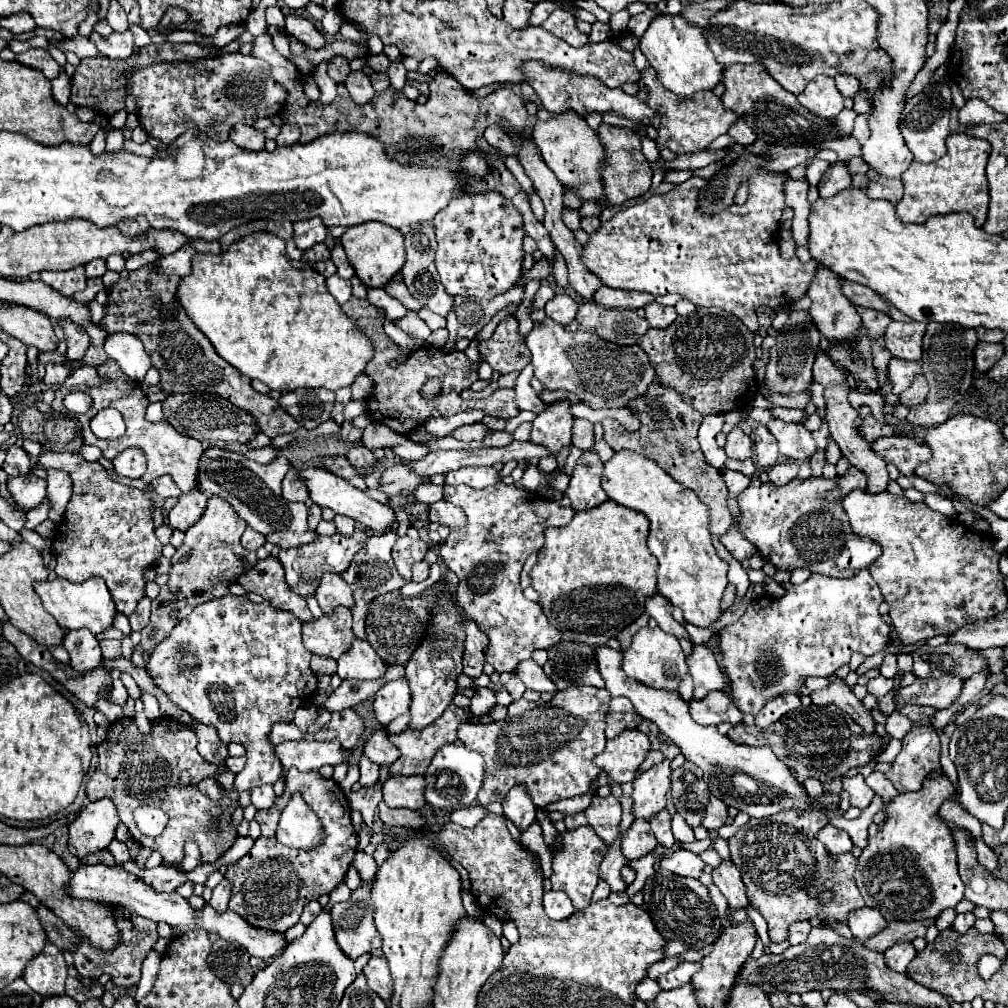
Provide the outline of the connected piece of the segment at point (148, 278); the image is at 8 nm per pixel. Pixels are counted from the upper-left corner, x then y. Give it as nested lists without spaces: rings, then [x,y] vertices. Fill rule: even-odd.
[[[144,266],[128,274],[128,278],[118,280],[110,292],[108,302],[104,306],[106,314],[98,324],[108,334],[114,332],[128,332],[142,340],[144,348],[152,358],[152,366],[162,374],[162,390],[166,394],[186,394],[186,392],[214,392],[232,406],[240,410],[248,410],[256,418],[256,424],[266,436],[278,436],[296,432],[300,424],[292,418],[278,400],[270,398],[268,394],[260,394],[252,388],[252,380],[240,374],[234,366],[228,366],[224,358],[220,358],[214,346],[204,338],[204,334],[190,322],[186,312],[174,300],[174,290],[178,284],[178,276],[164,276]]]

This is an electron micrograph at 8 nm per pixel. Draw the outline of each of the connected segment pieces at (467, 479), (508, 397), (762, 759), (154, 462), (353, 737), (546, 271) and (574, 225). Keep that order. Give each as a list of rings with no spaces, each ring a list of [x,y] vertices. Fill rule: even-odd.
[[[464,468],[444,474],[444,484],[468,484],[472,488],[486,488],[498,482],[498,472],[490,468]]]
[[[350,298],[350,300],[342,306],[342,310],[344,310],[346,316],[354,318],[356,328],[362,330],[362,334],[366,334],[366,336],[372,340],[372,344],[374,344],[374,356],[368,360],[368,366],[366,366],[366,374],[374,380],[374,390],[372,390],[372,396],[368,398],[368,412],[372,414],[374,420],[384,422],[388,428],[392,428],[392,430],[396,430],[396,432],[412,432],[416,426],[422,426],[422,424],[430,418],[430,412],[432,412],[432,410],[436,410],[436,398],[444,398],[444,416],[452,416],[452,414],[458,414],[458,412],[470,410],[470,408],[478,408],[478,410],[482,410],[482,412],[488,414],[488,416],[506,418],[506,420],[508,420],[508,418],[514,418],[514,416],[520,412],[518,406],[516,406],[516,402],[514,402],[514,392],[512,392],[512,390],[502,390],[502,388],[500,388],[500,390],[496,390],[490,398],[484,398],[484,400],[462,400],[462,398],[460,398],[460,390],[468,388],[474,380],[478,380],[478,364],[472,364],[472,362],[464,356],[464,352],[458,352],[458,350],[454,350],[454,352],[444,352],[442,348],[420,348],[420,350],[412,352],[408,360],[400,362],[400,364],[394,368],[390,362],[392,362],[394,358],[398,358],[396,344],[384,334],[384,328],[382,328],[384,318],[378,316],[376,308],[374,308],[368,300]],[[430,378],[438,378],[438,380],[442,382],[442,392],[440,392],[436,398],[432,398],[432,400],[428,400],[428,398],[424,398],[424,396],[420,394],[422,386],[424,386]]]
[[[598,646],[596,648],[596,664],[598,670],[606,682],[606,690],[610,696],[626,696],[634,704],[638,716],[652,720],[668,738],[680,746],[680,752],[690,760],[692,764],[700,766],[704,770],[704,782],[708,784],[712,796],[720,798],[724,804],[734,806],[736,810],[742,810],[750,814],[752,818],[762,818],[776,814],[776,810],[808,810],[816,808],[828,814],[828,808],[834,806],[838,808],[840,804],[840,794],[834,792],[824,792],[822,796],[814,798],[806,792],[806,788],[796,782],[796,774],[784,766],[776,758],[770,746],[744,746],[732,742],[728,736],[722,736],[716,726],[700,726],[690,718],[688,712],[688,702],[680,698],[678,692],[664,692],[656,690],[650,686],[644,686],[642,682],[636,682],[624,674],[620,668],[622,652],[612,650],[608,646]]]
[[[108,358],[108,362],[104,362],[104,366],[96,366],[96,370],[98,370],[98,376],[100,378],[106,378],[106,382],[102,382],[100,386],[80,384],[76,388],[70,388],[70,390],[88,392],[94,398],[92,408],[86,414],[76,416],[78,422],[82,424],[82,440],[84,440],[84,444],[98,446],[102,450],[102,456],[108,458],[108,460],[112,460],[116,454],[120,454],[126,448],[140,448],[146,454],[146,466],[148,466],[146,472],[144,472],[144,476],[140,478],[144,484],[150,484],[154,478],[158,478],[162,474],[168,474],[168,476],[172,476],[172,480],[176,482],[176,486],[182,492],[188,492],[188,490],[196,488],[196,480],[198,480],[198,458],[202,456],[204,446],[198,440],[194,440],[194,438],[188,438],[188,436],[180,434],[166,420],[160,420],[156,424],[148,422],[146,420],[146,406],[150,402],[148,402],[146,394],[142,392],[142,388],[140,388],[138,382],[132,382],[132,378],[124,378],[124,374],[120,374],[120,366],[116,366],[116,362],[112,362],[112,358]],[[104,406],[116,408],[122,414],[122,418],[126,422],[126,434],[124,436],[114,438],[114,440],[102,440],[102,438],[98,438],[98,436],[92,434],[90,420]]]
[[[340,710],[340,712],[334,712],[330,722],[322,726],[318,732],[314,732],[312,738],[318,742],[338,740],[340,746],[344,746],[344,750],[352,750],[360,734],[364,732],[364,728],[366,728],[364,722],[354,710]]]
[[[540,258],[540,260],[536,260],[536,264],[530,268],[530,270],[526,270],[524,272],[524,276],[518,280],[518,284],[516,286],[524,286],[528,280],[546,280],[548,276],[550,276],[550,272],[552,272],[552,266],[550,266],[550,262],[548,260],[544,260],[544,258]]]
[[[564,208],[562,222],[564,222],[572,232],[576,232],[576,230],[580,228],[580,216],[578,216],[578,210],[568,210],[568,208]]]

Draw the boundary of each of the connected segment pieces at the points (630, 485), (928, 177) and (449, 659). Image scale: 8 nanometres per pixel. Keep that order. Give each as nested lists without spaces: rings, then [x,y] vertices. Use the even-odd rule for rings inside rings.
[[[622,450],[616,452],[606,464],[602,474],[602,488],[606,490],[608,498],[626,506],[640,510],[650,520],[650,534],[648,534],[648,550],[658,558],[658,592],[666,596],[672,606],[678,606],[684,612],[684,620],[698,626],[698,628],[710,628],[718,622],[722,616],[720,600],[724,596],[724,590],[728,586],[728,564],[716,554],[712,540],[710,540],[710,510],[704,506],[698,496],[692,490],[686,490],[682,484],[678,484],[672,476],[668,476],[654,460],[644,458],[642,454]]]
[[[952,134],[946,140],[948,152],[930,164],[912,162],[912,166],[902,174],[904,198],[896,204],[896,216],[902,222],[922,224],[934,214],[968,212],[974,216],[976,226],[982,228],[988,214],[988,180],[984,174],[986,160],[990,156],[990,144],[980,138],[966,134]]]
[[[434,584],[434,590],[438,592],[438,602],[432,608],[434,612],[434,624],[426,640],[420,644],[420,648],[412,654],[412,658],[406,664],[406,680],[410,684],[412,702],[410,702],[410,724],[412,730],[424,730],[428,724],[432,724],[436,718],[442,716],[442,712],[452,704],[452,696],[456,692],[456,676],[462,672],[462,654],[464,654],[464,630],[460,628],[460,612],[452,600],[452,594],[446,584]]]

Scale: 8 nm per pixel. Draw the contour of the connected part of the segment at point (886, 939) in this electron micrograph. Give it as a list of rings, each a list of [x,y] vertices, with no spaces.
[[[928,920],[924,924],[918,924],[918,922],[890,922],[880,934],[874,934],[872,938],[860,942],[860,938],[854,938],[854,942],[858,944],[864,944],[864,948],[868,950],[888,950],[890,946],[894,946],[896,942],[910,942],[914,940],[916,936],[924,936],[926,934],[926,928],[932,924],[934,920]]]

